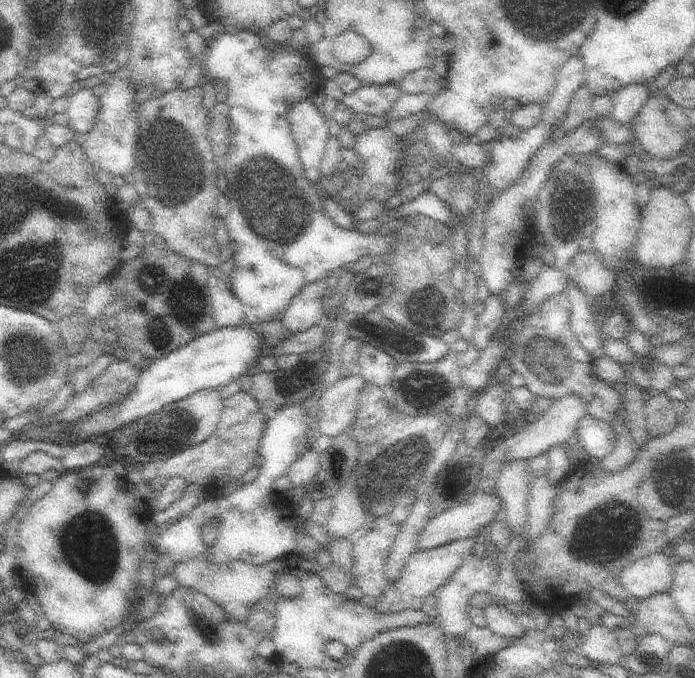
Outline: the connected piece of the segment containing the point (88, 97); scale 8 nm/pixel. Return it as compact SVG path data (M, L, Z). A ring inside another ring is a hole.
M81 90L65 98L63 114L67 116L67 126L73 130L73 134L87 134L93 124L99 118L99 96L95 96L91 90Z

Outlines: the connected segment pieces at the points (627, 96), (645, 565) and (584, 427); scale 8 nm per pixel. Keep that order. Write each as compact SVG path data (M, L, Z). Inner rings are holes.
M625 86L623 90L619 90L611 100L613 100L613 110L611 110L611 118L615 122L619 122L621 126L629 128L629 124L639 116L641 108L645 106L645 102L651 96L649 86Z
M661 552L631 562L619 574L617 580L621 584L621 590L625 590L625 594L631 594L639 602L653 594L669 592L673 576L675 576L675 556L671 552Z
M587 414L577 424L575 434L577 434L579 444L585 448L585 452L591 454L591 460L595 460L595 462L599 462L607 454L611 454L611 450L615 448L615 442L617 442L615 430L611 428L611 424L597 420L591 414Z

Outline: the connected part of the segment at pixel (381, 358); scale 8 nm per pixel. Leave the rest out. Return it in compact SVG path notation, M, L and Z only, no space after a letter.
M363 344L359 350L359 374L363 376L363 380L367 384L379 386L379 388L389 388L389 384L393 382L397 370L397 362L385 354L383 350Z

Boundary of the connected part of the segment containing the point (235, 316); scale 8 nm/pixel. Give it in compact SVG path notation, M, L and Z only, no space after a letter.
M209 268L207 294L217 328L235 328L245 324L245 312L239 298L231 290L231 280L221 268Z

